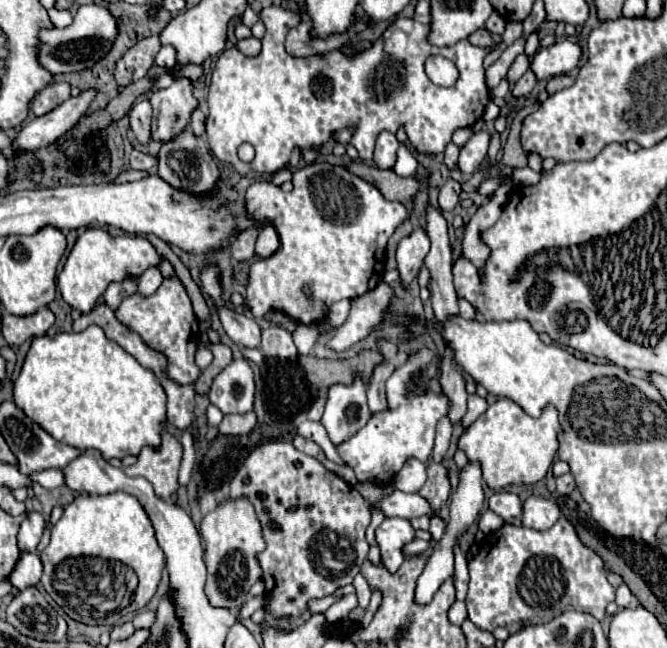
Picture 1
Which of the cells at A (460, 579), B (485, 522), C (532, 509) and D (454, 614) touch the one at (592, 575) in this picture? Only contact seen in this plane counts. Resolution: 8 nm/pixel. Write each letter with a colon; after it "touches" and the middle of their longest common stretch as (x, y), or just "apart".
A: touches (468, 581)
B: touches (496, 530)
C: touches (535, 529)
D: touches (466, 609)

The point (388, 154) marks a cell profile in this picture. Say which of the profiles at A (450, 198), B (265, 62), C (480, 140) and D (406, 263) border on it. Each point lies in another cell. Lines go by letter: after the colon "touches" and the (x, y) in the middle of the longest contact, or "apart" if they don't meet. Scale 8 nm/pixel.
A: apart
B: touches (376, 140)
C: apart
D: apart

